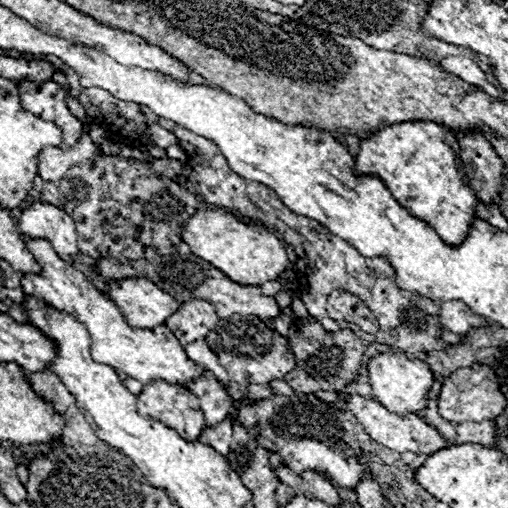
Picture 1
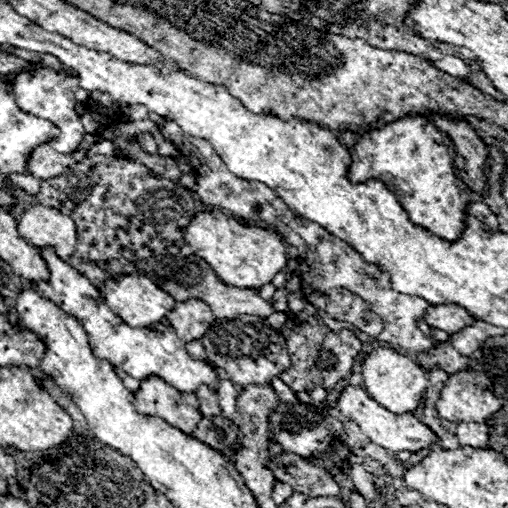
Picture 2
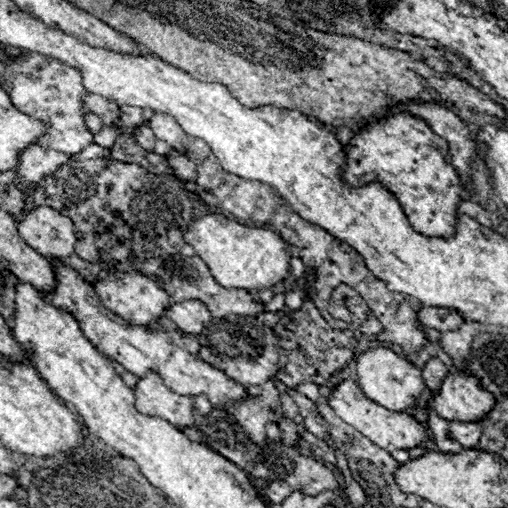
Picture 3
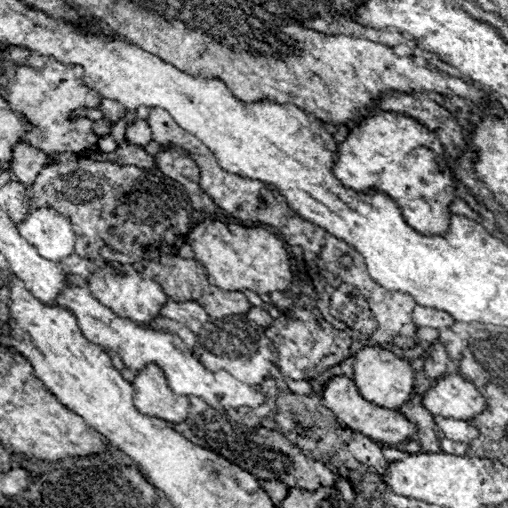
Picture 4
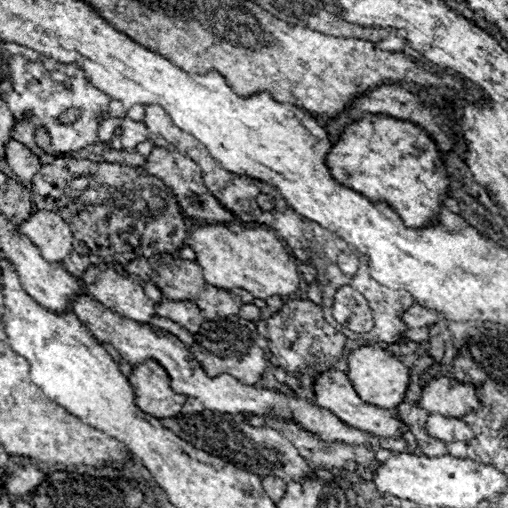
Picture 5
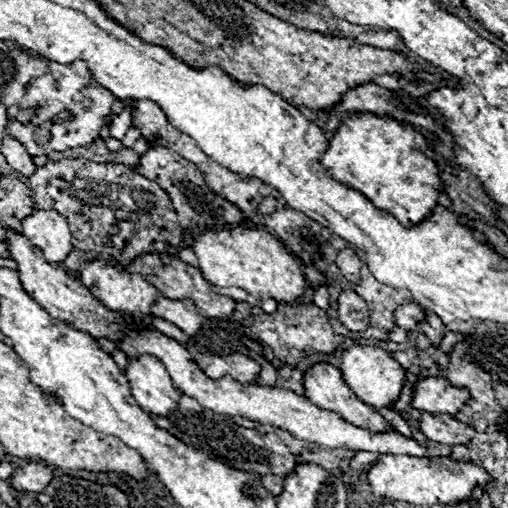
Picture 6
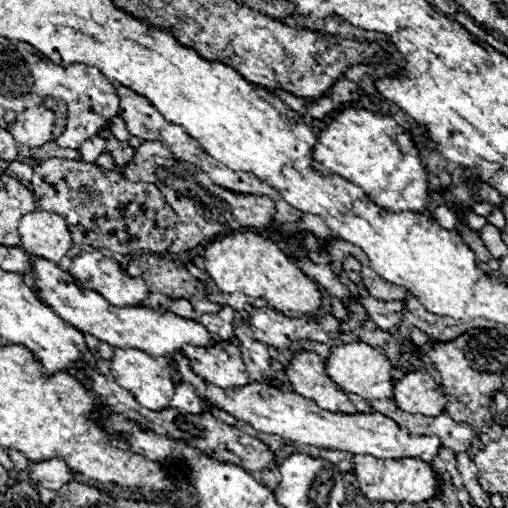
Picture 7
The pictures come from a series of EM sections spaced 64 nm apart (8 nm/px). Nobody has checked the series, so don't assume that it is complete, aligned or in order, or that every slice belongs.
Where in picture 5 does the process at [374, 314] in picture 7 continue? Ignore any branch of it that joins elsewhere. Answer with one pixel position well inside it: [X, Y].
[418, 317]

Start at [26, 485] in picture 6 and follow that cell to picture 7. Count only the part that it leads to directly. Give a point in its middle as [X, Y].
[51, 475]

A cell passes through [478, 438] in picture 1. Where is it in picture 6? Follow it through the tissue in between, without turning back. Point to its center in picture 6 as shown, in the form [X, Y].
[445, 430]

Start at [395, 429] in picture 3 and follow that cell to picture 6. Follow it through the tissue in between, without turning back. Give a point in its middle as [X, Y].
[324, 385]

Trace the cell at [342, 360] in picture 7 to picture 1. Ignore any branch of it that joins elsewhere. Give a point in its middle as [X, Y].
[402, 385]

